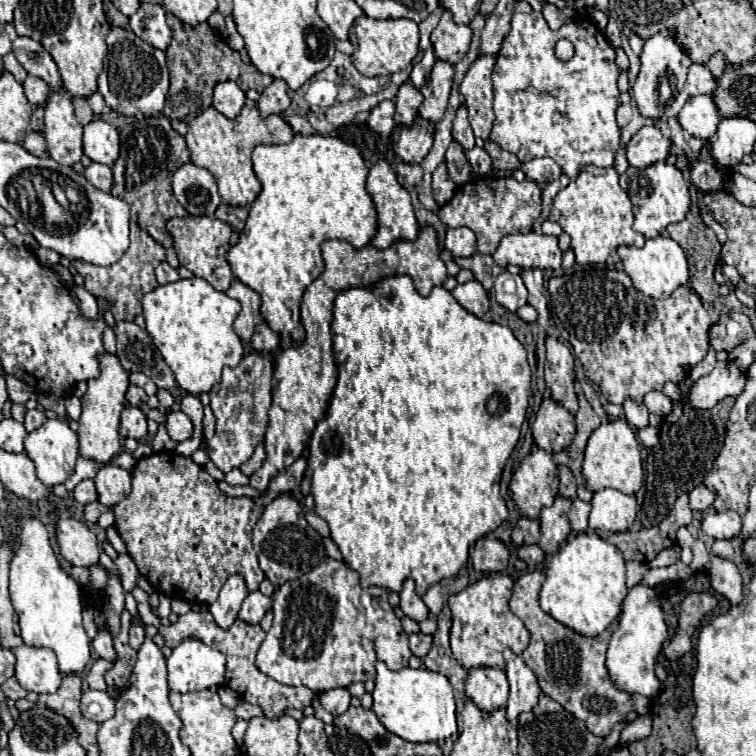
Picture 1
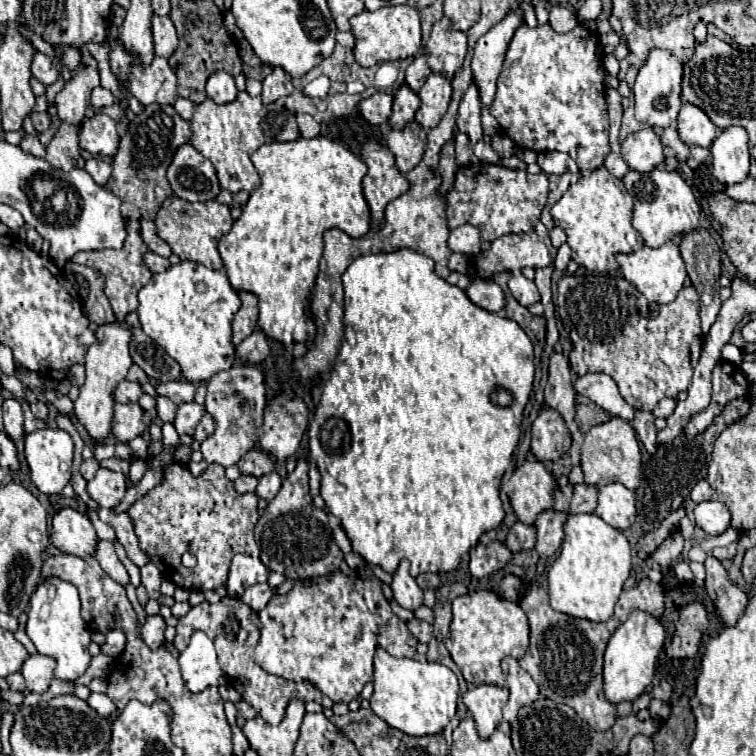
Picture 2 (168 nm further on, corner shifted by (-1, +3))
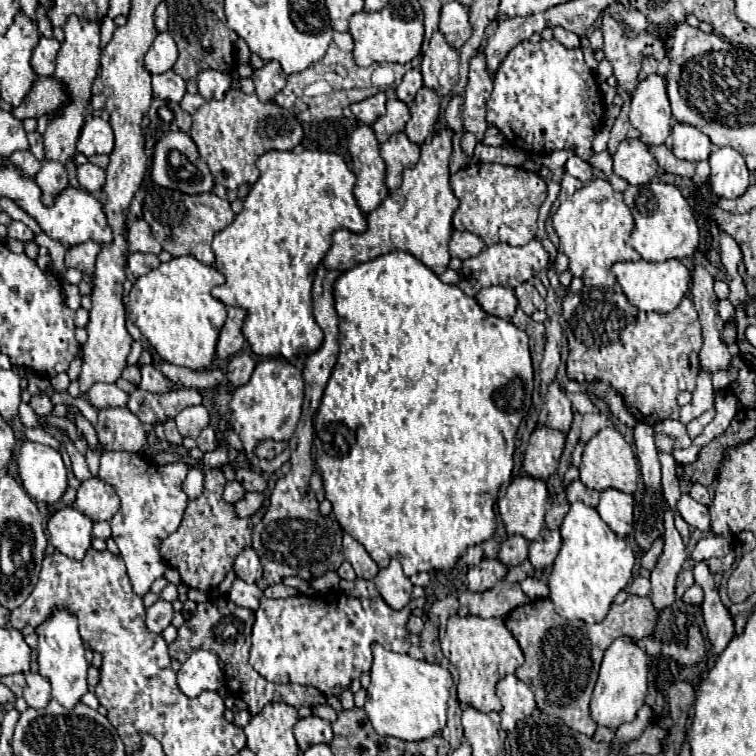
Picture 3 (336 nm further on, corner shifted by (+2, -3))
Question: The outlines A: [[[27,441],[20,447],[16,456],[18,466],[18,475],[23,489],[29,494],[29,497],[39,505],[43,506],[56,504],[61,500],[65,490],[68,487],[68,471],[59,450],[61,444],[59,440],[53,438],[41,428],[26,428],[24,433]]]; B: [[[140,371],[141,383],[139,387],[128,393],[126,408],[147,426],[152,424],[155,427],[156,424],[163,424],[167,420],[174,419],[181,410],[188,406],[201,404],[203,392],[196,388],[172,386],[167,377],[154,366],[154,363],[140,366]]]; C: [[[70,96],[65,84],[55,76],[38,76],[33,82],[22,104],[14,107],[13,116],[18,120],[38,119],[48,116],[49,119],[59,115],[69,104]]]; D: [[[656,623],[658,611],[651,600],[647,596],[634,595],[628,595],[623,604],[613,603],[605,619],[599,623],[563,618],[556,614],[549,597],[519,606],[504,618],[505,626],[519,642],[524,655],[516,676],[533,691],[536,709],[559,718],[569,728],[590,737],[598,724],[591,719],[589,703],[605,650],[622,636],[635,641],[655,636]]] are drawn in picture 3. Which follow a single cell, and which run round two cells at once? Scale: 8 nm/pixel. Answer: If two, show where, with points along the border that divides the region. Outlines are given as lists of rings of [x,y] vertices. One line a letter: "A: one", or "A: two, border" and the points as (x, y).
A: two, border (27, 441), (37, 441), (50, 445), (58, 451)
B: two, border (171, 385), (167, 391), (159, 393), (139, 387)
C: one
D: one

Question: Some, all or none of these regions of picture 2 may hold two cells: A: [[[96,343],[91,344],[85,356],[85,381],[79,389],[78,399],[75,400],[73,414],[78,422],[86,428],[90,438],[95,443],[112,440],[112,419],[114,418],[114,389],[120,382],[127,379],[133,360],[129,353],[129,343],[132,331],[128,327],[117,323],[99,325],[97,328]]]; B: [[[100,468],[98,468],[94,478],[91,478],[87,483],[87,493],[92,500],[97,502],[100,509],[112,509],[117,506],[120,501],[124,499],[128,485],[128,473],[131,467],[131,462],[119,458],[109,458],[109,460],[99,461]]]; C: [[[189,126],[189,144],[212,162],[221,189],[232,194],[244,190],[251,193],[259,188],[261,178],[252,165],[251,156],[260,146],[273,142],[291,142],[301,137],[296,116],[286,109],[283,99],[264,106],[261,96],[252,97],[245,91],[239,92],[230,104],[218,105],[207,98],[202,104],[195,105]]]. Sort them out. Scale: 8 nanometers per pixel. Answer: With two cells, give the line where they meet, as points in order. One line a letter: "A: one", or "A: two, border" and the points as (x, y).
A: one
B: two, border (100, 467), (118, 471), (127, 479)
C: one

